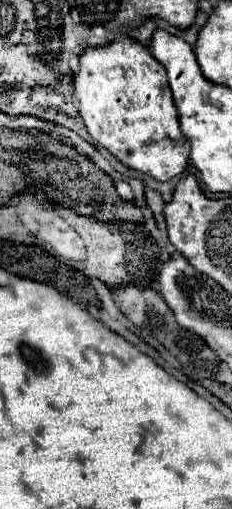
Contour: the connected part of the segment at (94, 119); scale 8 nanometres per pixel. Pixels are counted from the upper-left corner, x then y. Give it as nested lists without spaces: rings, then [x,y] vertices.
[[[116,36],[116,40],[104,46],[86,48],[78,58],[78,64],[80,70],[72,76],[70,86],[74,96],[78,98],[78,112],[84,120],[88,134],[128,168],[140,170],[160,182],[182,174],[188,164],[190,144],[186,142],[186,138],[182,138],[178,126],[178,114],[170,86],[166,82],[166,70],[164,66],[160,66],[160,62],[156,62],[152,52],[128,36]]]

